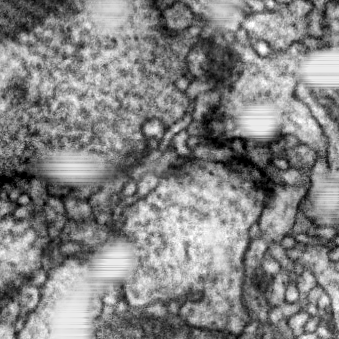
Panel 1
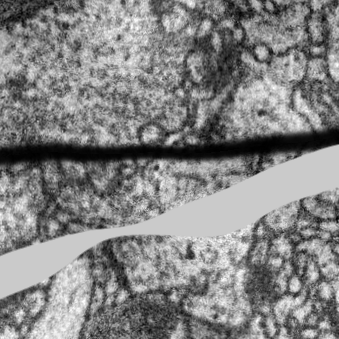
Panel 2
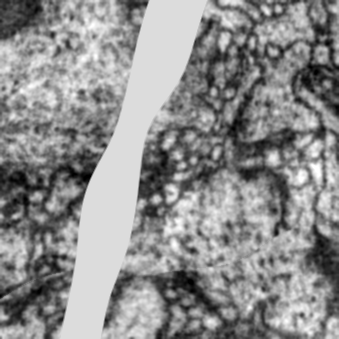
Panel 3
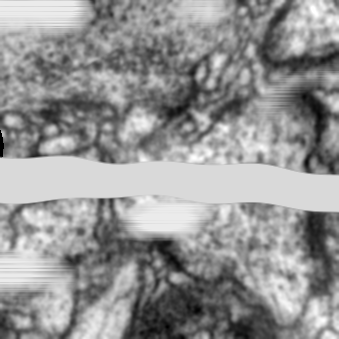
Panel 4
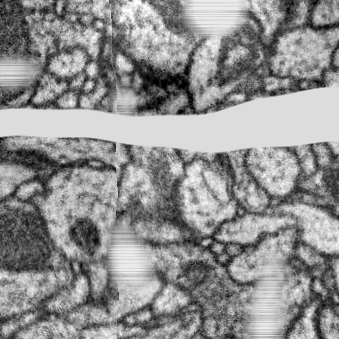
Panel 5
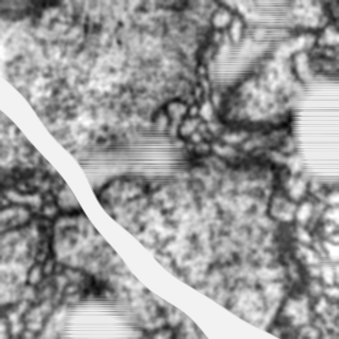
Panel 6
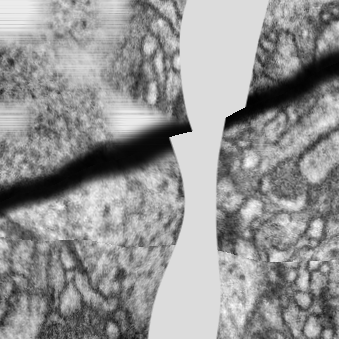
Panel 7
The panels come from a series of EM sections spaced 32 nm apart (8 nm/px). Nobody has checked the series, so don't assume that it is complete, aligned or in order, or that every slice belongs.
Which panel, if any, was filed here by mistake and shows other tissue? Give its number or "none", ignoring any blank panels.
5

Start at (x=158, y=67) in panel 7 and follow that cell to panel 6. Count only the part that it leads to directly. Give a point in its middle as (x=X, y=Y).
(x=236, y=30)

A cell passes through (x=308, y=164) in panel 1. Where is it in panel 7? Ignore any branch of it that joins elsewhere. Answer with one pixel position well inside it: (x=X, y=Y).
(x=274, y=130)

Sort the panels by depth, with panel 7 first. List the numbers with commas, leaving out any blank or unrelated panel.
7, 6, 4, 3, 2, 1

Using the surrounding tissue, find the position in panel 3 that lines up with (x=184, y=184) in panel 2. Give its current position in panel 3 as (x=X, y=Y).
(x=211, y=224)

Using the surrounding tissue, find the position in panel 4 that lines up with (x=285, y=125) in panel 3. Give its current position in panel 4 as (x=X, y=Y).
(x=328, y=42)

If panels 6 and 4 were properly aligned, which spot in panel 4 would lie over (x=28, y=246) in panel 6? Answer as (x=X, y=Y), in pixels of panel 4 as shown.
(x=88, y=206)

